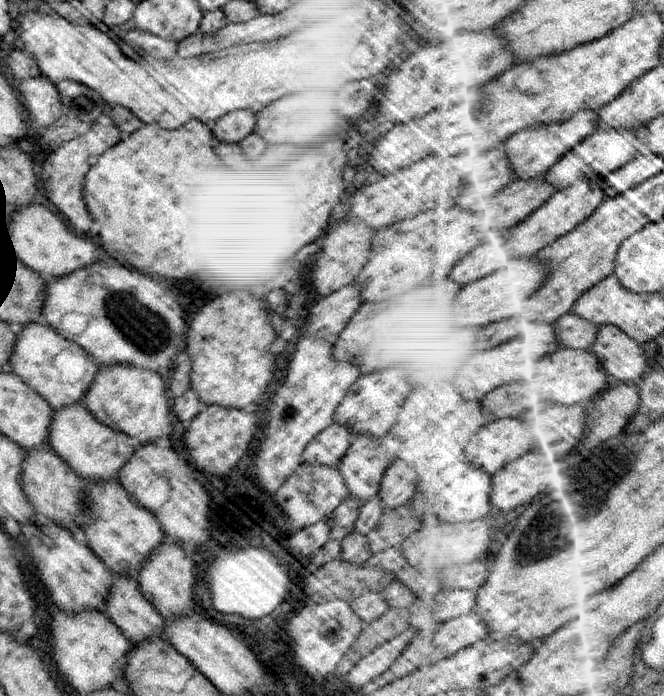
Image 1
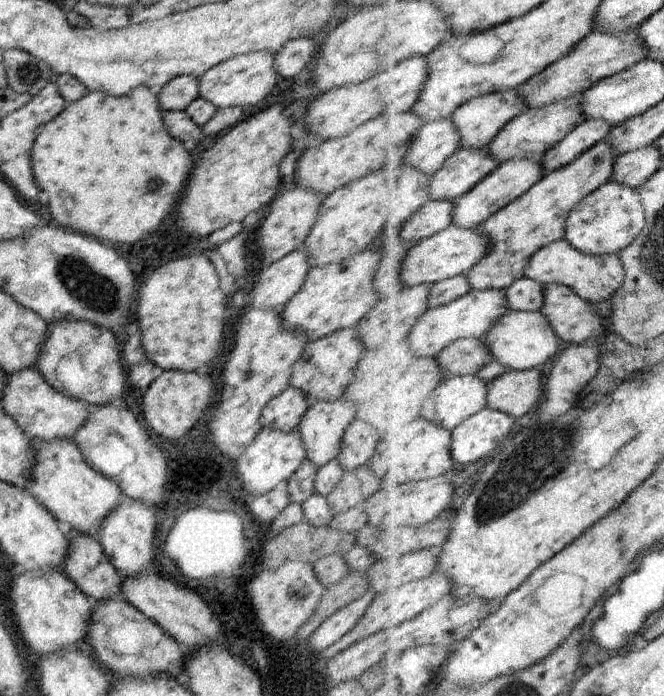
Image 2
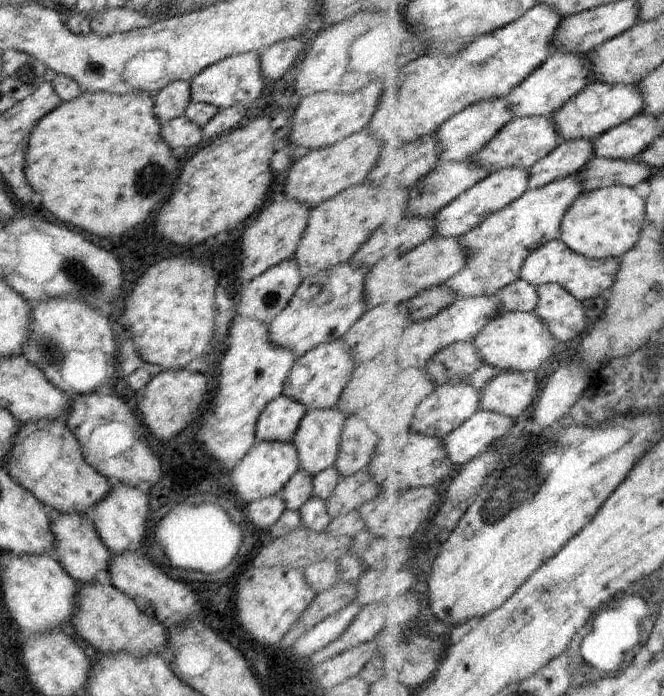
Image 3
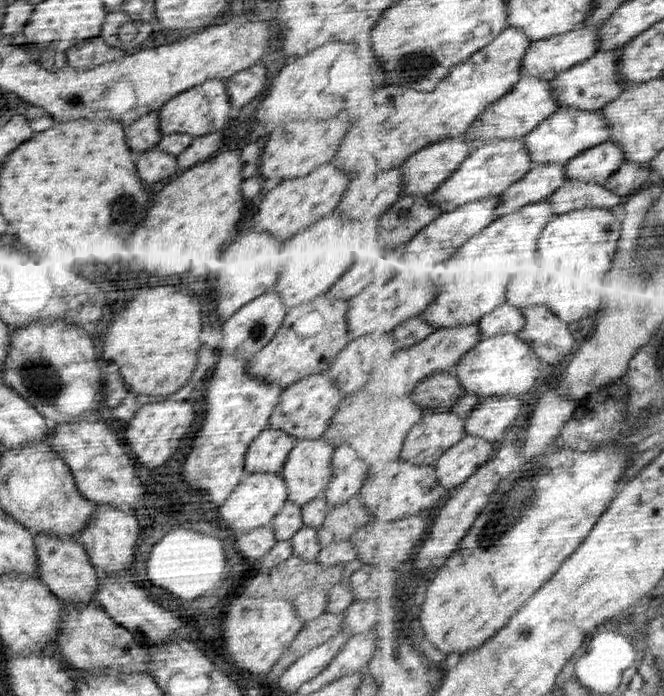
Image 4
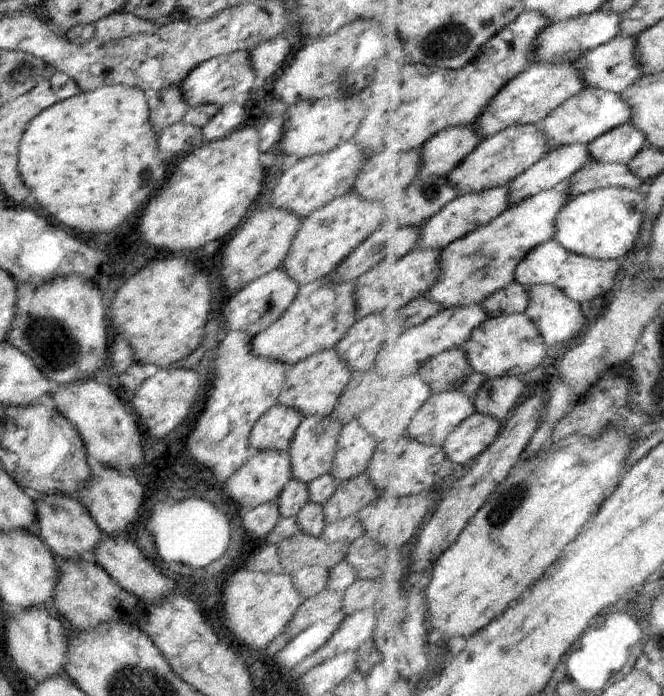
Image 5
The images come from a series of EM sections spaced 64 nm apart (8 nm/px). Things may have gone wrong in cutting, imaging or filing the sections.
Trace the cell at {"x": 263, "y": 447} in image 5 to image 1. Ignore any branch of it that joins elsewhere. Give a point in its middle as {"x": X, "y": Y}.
{"x": 328, "y": 449}

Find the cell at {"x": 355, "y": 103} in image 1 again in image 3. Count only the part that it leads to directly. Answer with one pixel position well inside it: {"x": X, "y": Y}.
{"x": 275, "y": 61}

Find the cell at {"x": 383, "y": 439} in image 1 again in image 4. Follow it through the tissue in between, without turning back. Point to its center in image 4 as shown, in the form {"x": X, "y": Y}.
{"x": 308, "y": 472}

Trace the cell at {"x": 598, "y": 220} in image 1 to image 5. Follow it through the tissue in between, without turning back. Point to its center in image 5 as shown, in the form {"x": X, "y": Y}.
{"x": 476, "y": 267}

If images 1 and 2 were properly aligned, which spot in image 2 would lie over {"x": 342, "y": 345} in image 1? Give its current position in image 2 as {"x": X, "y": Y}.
{"x": 298, "y": 305}

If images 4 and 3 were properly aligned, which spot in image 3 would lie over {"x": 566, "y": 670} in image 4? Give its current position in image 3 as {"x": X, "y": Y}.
{"x": 571, "y": 648}

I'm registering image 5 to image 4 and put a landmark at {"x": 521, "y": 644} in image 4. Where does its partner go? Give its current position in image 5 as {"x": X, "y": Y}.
{"x": 527, "y": 621}

